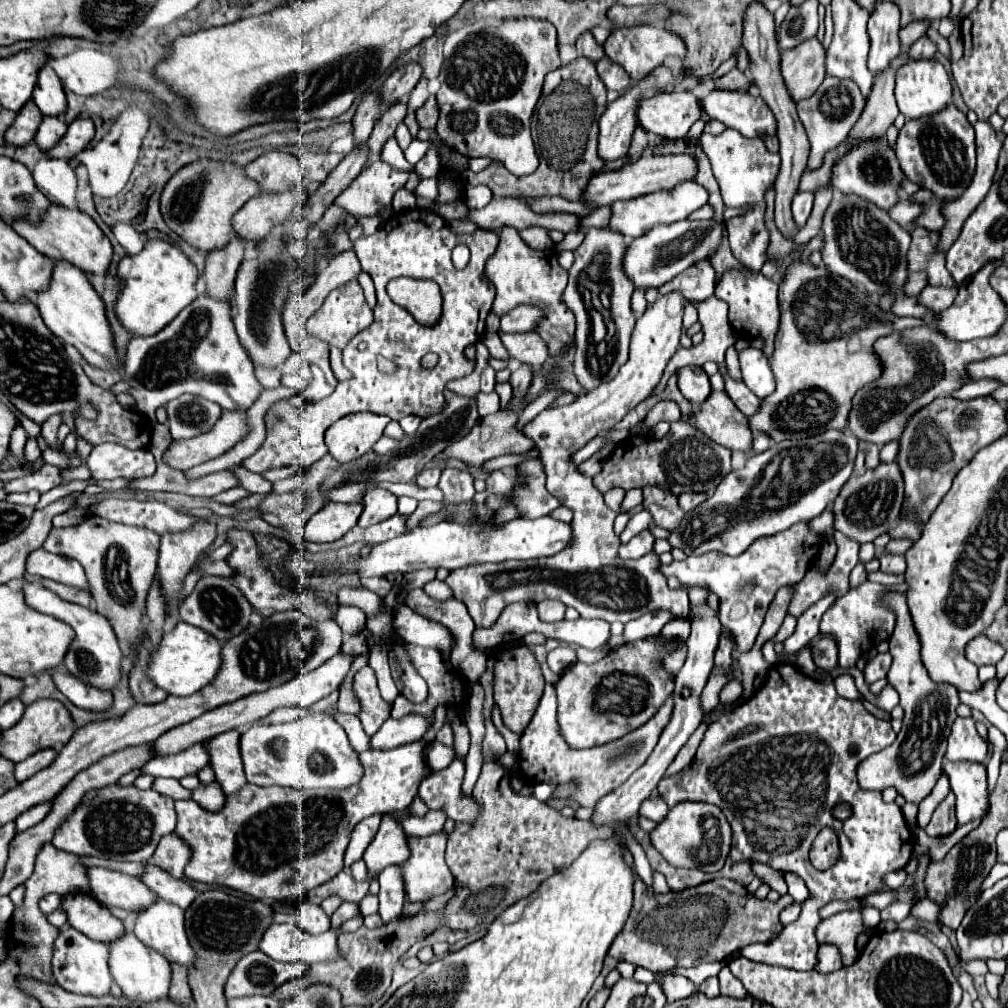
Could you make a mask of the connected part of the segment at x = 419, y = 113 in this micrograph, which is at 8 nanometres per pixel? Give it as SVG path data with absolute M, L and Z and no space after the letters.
M429 95L429 99L425 101L425 105L415 111L415 117L417 117L417 123L419 123L421 129L433 129L437 125L439 109L437 109L435 95Z

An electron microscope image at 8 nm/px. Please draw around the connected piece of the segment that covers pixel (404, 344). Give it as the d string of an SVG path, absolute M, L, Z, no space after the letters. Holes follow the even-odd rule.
M431 209L395 213L379 227L375 235L357 239L355 251L361 269L367 271L375 281L377 305L373 309L373 323L355 335L355 339L349 341L349 345L343 349L343 365L351 371L353 377L341 381L329 397L317 403L309 403L301 395L277 401L271 409L281 415L281 423L277 423L273 429L267 429L265 443L257 449L255 455L247 457L243 465L255 473L265 473L269 469L287 465L309 469L327 453L327 445L323 441L325 429L349 413L373 411L379 415L389 415L393 421L405 415L427 417L437 413L445 405L445 385L451 379L469 375L475 367L473 361L465 359L463 349L471 343L477 343L485 335L485 319L491 311L495 291L483 275L483 265L485 259L495 251L497 239L497 231L489 229L477 229L471 235L457 235ZM459 243L465 243L471 251L469 263L463 269L457 269L451 261L451 251ZM395 277L437 281L443 295L443 315L435 327L419 325L403 307L397 307L389 299L385 285ZM359 343L365 343L367 349L359 351ZM427 353L439 355L439 363L433 369L423 369L419 365L421 357ZM377 355L391 359L399 365L399 369L391 375L381 373L377 369Z

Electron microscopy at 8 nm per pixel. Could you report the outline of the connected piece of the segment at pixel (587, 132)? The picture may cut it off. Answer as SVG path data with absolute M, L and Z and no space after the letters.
M579 57L569 65L551 71L545 77L543 93L531 117L531 133L539 155L539 167L531 175L511 175L503 163L493 161L487 169L465 173L465 185L487 185L493 195L517 197L521 193L549 193L571 201L583 199L587 183L607 163L597 153L599 139L599 117L607 109L607 87L597 75L591 59Z

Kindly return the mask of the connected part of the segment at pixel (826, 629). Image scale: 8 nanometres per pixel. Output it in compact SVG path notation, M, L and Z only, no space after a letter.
M865 581L857 589L849 589L845 599L837 599L837 603L833 603L823 613L819 629L825 635L833 635L835 643L839 647L839 653L847 655L847 657L839 657L839 665L843 669L855 667L857 659L865 651L873 649L875 645L879 645L885 639L889 639L893 633L893 615L889 615L889 611L885 611L885 607L877 607L877 591L881 591L881 585Z

